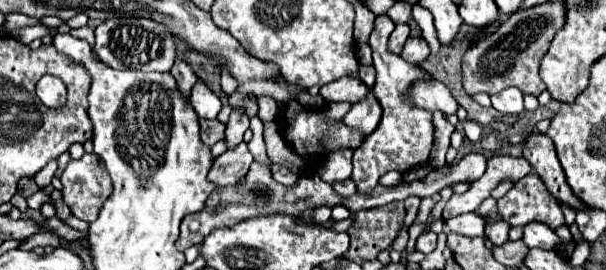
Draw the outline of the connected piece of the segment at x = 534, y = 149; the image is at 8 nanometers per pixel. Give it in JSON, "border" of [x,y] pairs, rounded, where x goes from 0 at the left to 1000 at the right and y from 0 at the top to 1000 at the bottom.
{"border":[[[875,493],[865,522],[865,559],[861,559],[865,589],[881,619],[881,633],[888,641],[888,656],[898,670],[898,685],[904,693],[904,707],[927,752],[947,767],[947,774],[960,774],[964,752],[957,752],[950,737],[950,722],[941,707],[934,656],[927,648],[927,619],[921,604],[917,559],[914,559],[914,530],[904,500],[898,493]]]}

